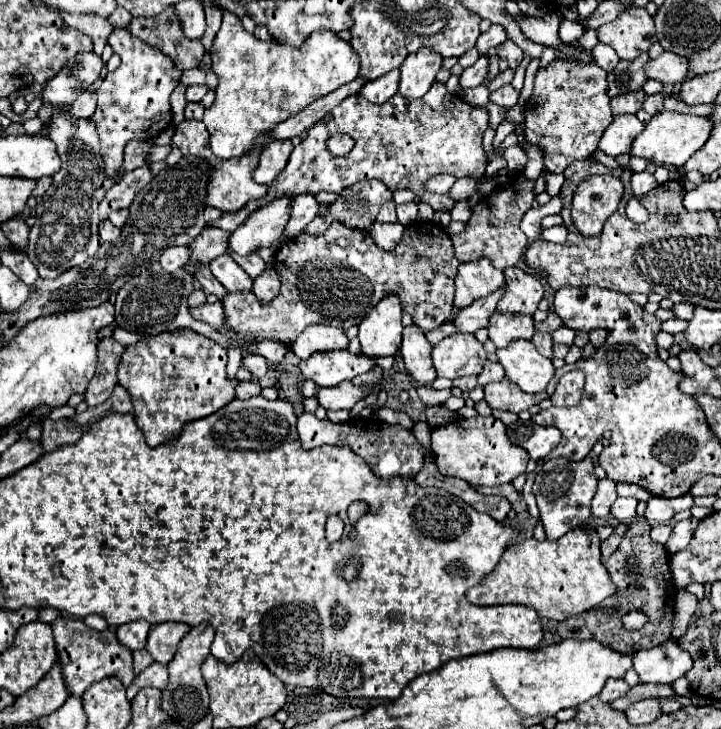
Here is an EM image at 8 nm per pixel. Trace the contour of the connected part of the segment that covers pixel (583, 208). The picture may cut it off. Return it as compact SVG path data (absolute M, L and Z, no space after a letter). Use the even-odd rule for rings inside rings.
M589 175L573 191L571 217L575 229L585 237L597 237L609 219L617 211L623 197L623 183L613 175Z

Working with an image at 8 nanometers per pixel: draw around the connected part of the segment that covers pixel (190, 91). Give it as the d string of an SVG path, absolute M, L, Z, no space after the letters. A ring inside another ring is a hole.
M190 85L186 89L187 102L199 102L203 96L207 93L208 89L206 85Z

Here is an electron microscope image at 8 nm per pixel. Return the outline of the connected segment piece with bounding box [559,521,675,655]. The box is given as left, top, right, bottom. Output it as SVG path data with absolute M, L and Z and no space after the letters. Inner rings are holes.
M631 521L627 531L615 549L615 553L605 561L605 567L611 575L611 581L617 585L617 593L605 599L599 607L585 611L581 615L573 615L567 621L559 623L559 635L563 639L589 639L587 631L593 635L591 639L611 645L613 651L633 655L641 649L651 649L665 643L671 637L671 617L673 617L673 603L675 603L675 585L669 571L669 557L667 549L655 543L649 537L649 523L647 521ZM631 609L641 609L649 621L643 629L635 633L627 633L621 625L621 615L629 613Z

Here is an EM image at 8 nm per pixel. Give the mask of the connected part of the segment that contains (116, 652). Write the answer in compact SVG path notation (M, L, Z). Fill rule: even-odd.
M59 617L53 623L53 635L55 635L55 643L57 643L57 653L59 653L59 661L63 665L63 675L65 675L65 683L71 695L83 695L85 689L95 683L101 681L105 677L119 677L121 683L127 687L135 673L133 673L133 657L131 651L119 643L117 635L113 631L95 631L91 627L87 627L81 619L73 619L73 617Z

